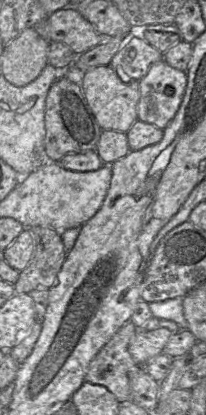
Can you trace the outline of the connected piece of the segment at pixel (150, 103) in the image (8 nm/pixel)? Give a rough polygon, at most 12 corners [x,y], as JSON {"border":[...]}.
{"border":[[154,63],[139,81],[138,119],[164,130],[187,72]]}

